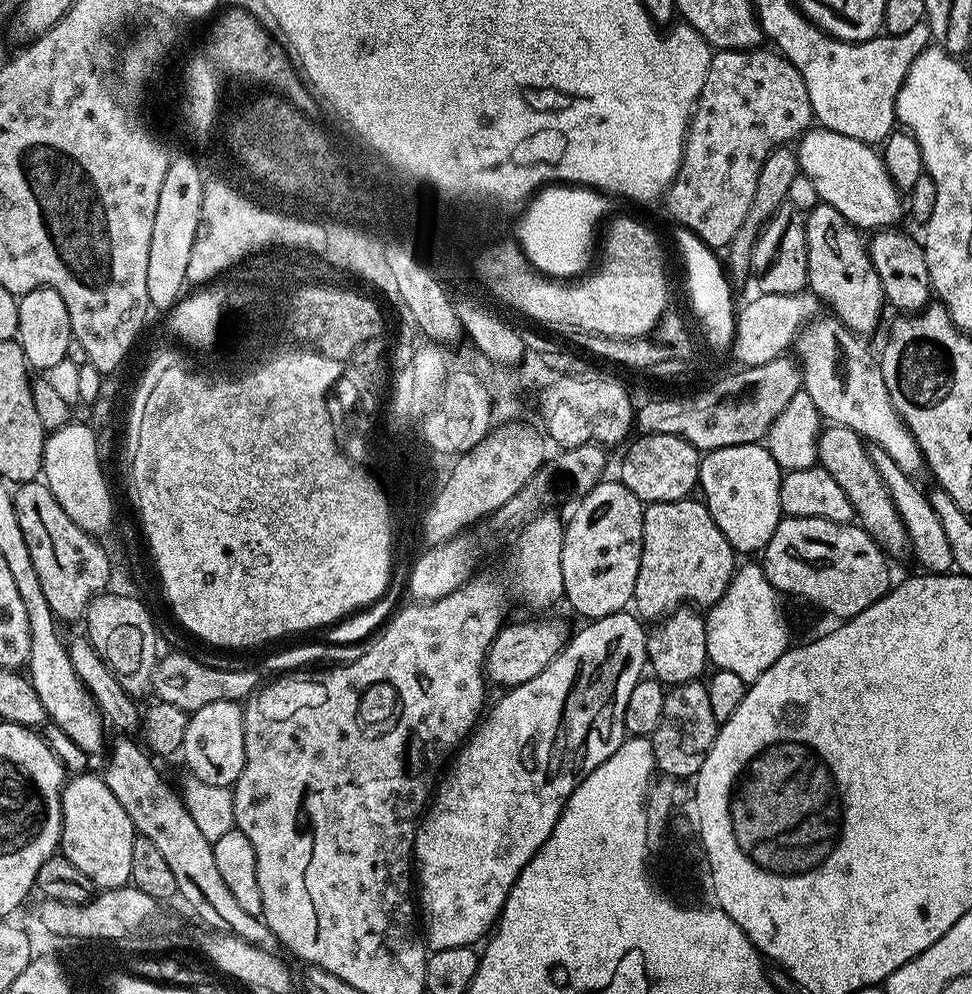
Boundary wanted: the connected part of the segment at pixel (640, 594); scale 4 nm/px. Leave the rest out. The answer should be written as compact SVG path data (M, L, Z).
M694 499L658 501L644 509L642 562L632 599L645 621L659 621L681 606L718 603L738 567L737 553L718 530L707 506Z

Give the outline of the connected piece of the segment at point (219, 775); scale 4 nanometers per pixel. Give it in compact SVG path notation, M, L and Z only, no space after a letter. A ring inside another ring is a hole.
M234 701L210 702L188 717L186 738L182 749L187 771L206 786L232 788L242 774L246 762L246 738L244 737L244 710Z

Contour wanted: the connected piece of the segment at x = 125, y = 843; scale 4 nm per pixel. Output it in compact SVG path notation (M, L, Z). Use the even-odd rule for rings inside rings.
M85 770L65 783L58 801L60 807L59 851L82 874L89 876L97 889L122 888L131 881L130 849L134 847L137 831L133 828L122 802L114 798L103 775L91 776Z

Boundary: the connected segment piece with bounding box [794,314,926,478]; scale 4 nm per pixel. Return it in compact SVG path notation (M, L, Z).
M824 314L819 318L808 321L796 336L794 352L796 350L798 365L803 380L802 391L814 398L814 406L820 411L821 417L832 424L841 424L854 430L869 445L882 449L907 476L919 477L919 472L925 471L924 455L914 438L914 434L905 426L904 420L898 414L894 402L890 402L890 394L886 390L886 382L882 378L879 359L863 344L857 333L851 332L841 320Z

